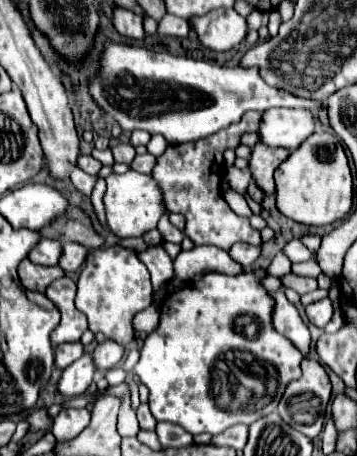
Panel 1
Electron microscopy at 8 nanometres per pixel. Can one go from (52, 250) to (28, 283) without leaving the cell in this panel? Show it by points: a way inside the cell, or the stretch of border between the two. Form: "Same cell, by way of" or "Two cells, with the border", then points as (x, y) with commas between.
Two cells, with the border (28, 258), (33, 263), (39, 265), (58, 266)

